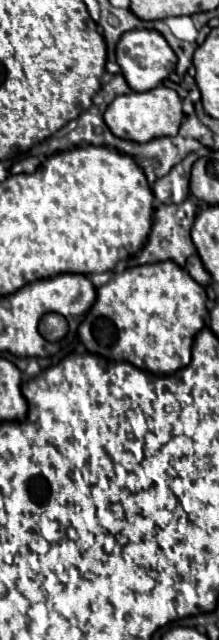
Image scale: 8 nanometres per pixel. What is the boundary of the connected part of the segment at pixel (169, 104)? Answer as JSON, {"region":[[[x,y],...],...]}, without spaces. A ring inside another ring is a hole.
{"region":[[[158,86],[152,92],[130,92],[124,96],[116,96],[104,112],[104,122],[112,130],[112,134],[132,142],[148,142],[152,138],[176,136],[182,118],[182,100],[174,90],[166,86]]]}

